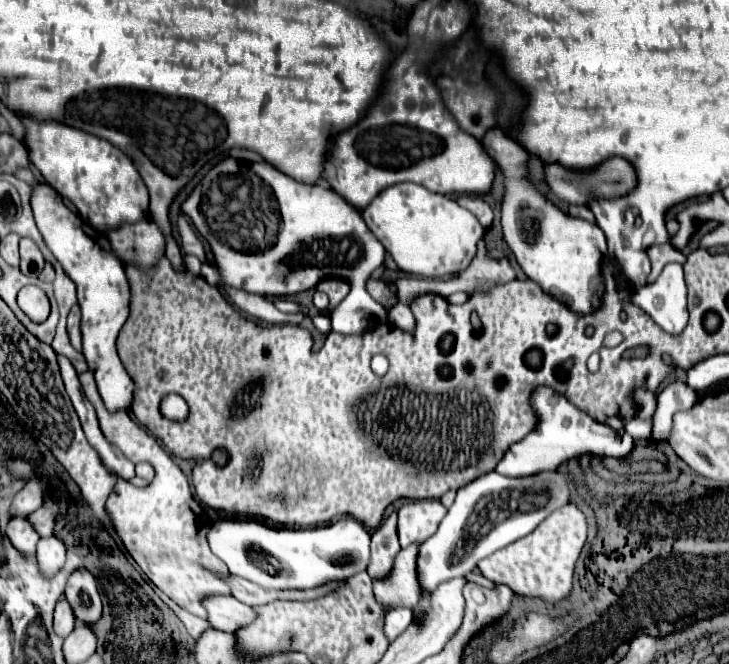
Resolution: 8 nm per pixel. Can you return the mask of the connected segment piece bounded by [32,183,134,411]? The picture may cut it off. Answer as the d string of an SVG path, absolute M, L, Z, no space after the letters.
M38 183L34 187L32 209L34 209L36 225L46 245L62 263L68 277L76 283L78 305L82 309L84 357L88 361L88 369L96 377L98 391L110 411L130 411L134 383L126 375L126 369L122 367L122 361L114 345L120 327L128 319L128 305L130 305L130 283L126 279L124 265L110 249L108 239L92 225L84 223L80 215L68 211L60 195L46 183Z

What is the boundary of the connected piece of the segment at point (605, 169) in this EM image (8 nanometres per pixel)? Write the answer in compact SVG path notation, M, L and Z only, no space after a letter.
M622 157L604 159L602 163L598 163L598 167L584 169L584 171L566 169L560 163L544 163L544 179L546 179L550 191L554 195L558 195L560 201L564 201L568 205L586 205L586 207L588 207L588 203L592 199L602 199L602 197L606 199L606 197L628 195L638 183L634 165L628 159L622 159Z

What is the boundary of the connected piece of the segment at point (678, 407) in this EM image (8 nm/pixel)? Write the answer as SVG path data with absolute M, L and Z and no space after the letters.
M680 381L668 385L658 395L658 409L654 415L652 441L654 443L668 441L668 429L670 429L672 415L678 411L690 411L690 407L694 407L694 403L698 403L698 401L700 401L698 393L694 389L690 389L688 385L684 385Z

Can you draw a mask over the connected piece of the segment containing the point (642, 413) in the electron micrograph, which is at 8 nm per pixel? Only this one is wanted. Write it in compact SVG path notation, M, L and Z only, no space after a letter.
M638 391L636 401L638 401L638 417L652 417L656 407L656 395L650 391Z

